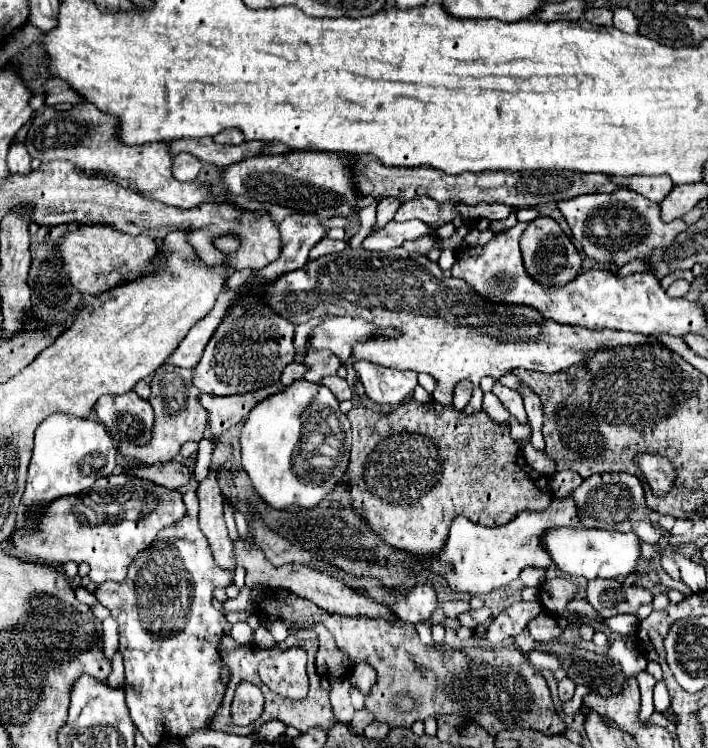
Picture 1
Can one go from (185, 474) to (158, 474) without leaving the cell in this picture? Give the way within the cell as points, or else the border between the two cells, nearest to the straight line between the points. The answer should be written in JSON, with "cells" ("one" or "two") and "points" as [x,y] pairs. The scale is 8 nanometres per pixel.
{"cells":"one","points":[[183,479]]}

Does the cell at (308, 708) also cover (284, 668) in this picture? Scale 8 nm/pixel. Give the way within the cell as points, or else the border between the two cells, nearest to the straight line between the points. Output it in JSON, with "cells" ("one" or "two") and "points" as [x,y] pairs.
{"cells":"two","points":[[261,679],[264,686],[267,686],[281,697],[303,700],[307,698],[309,692],[310,681],[308,675]]}

